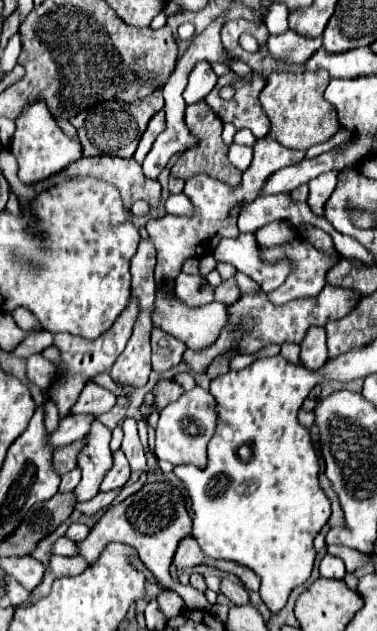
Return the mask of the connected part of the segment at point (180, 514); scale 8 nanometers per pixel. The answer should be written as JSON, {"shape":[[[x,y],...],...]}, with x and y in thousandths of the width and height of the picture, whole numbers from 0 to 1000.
{"shape":[[[393,765],[366,781],[334,788],[313,800],[292,800],[271,823],[260,826],[260,832],[239,842],[239,848],[223,857],[202,861],[202,870],[207,880],[244,895],[286,861],[313,857],[350,864],[366,870],[377,892],[414,914],[414,921],[435,930],[462,930],[462,921],[451,914],[451,892],[477,854],[499,848],[504,838],[509,823],[493,810],[483,781],[451,765]]]}

